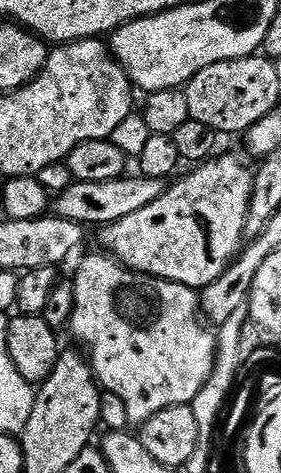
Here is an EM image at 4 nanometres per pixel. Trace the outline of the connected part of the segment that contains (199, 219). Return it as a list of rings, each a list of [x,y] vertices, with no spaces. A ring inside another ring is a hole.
[[[222,154],[204,160],[190,171],[188,176],[180,175],[161,194],[161,198],[157,198],[157,202],[136,210],[134,214],[128,214],[126,218],[121,218],[121,222],[102,225],[98,229],[99,244],[104,253],[110,254],[129,270],[201,290],[221,278],[221,274],[225,274],[225,270],[241,250],[255,174],[252,165],[247,165],[241,157]]]

